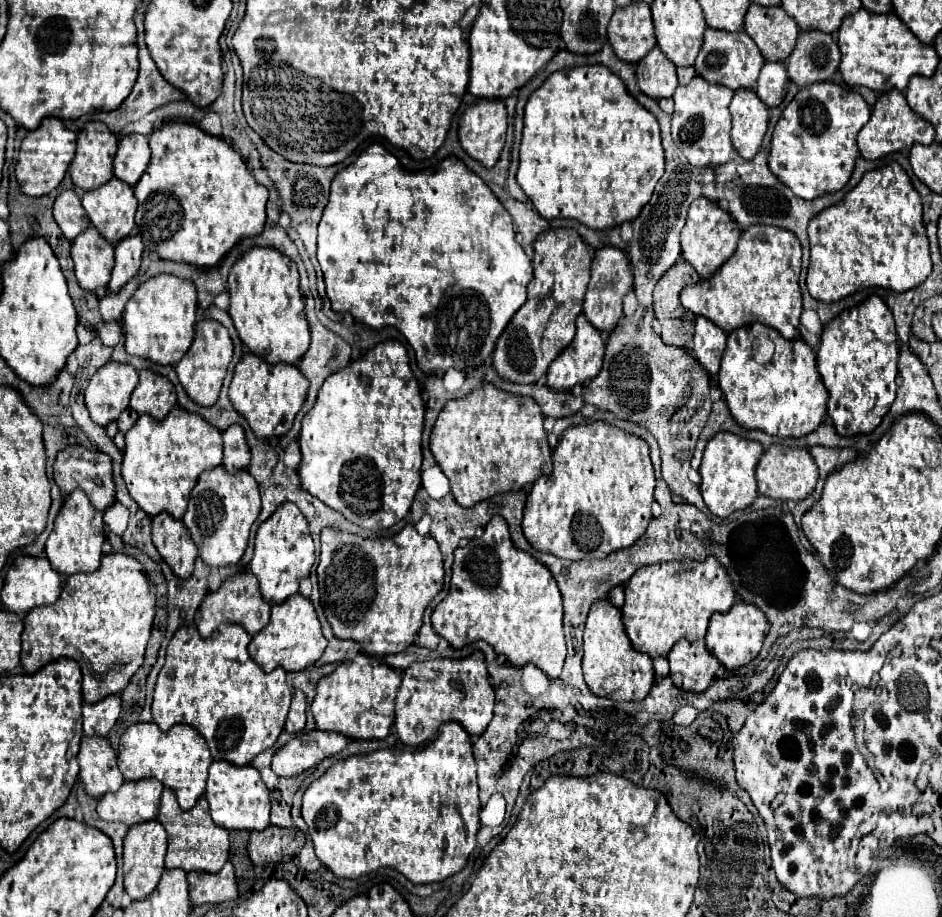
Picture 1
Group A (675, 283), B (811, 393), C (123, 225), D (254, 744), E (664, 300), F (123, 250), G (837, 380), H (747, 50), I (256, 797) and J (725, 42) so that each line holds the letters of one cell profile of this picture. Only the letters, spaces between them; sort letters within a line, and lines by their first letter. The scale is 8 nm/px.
A E
B
C
D
F
G
H J
I

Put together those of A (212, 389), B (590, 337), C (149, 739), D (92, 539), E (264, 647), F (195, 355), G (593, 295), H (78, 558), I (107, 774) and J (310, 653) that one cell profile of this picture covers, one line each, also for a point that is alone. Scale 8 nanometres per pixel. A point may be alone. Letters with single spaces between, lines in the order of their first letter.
A F
B
C
D H
E J
G
I

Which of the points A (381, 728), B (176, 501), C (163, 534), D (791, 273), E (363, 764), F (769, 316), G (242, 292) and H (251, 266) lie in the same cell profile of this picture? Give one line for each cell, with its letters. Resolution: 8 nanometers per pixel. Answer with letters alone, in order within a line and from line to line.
A
B
C
D F
E
G H

